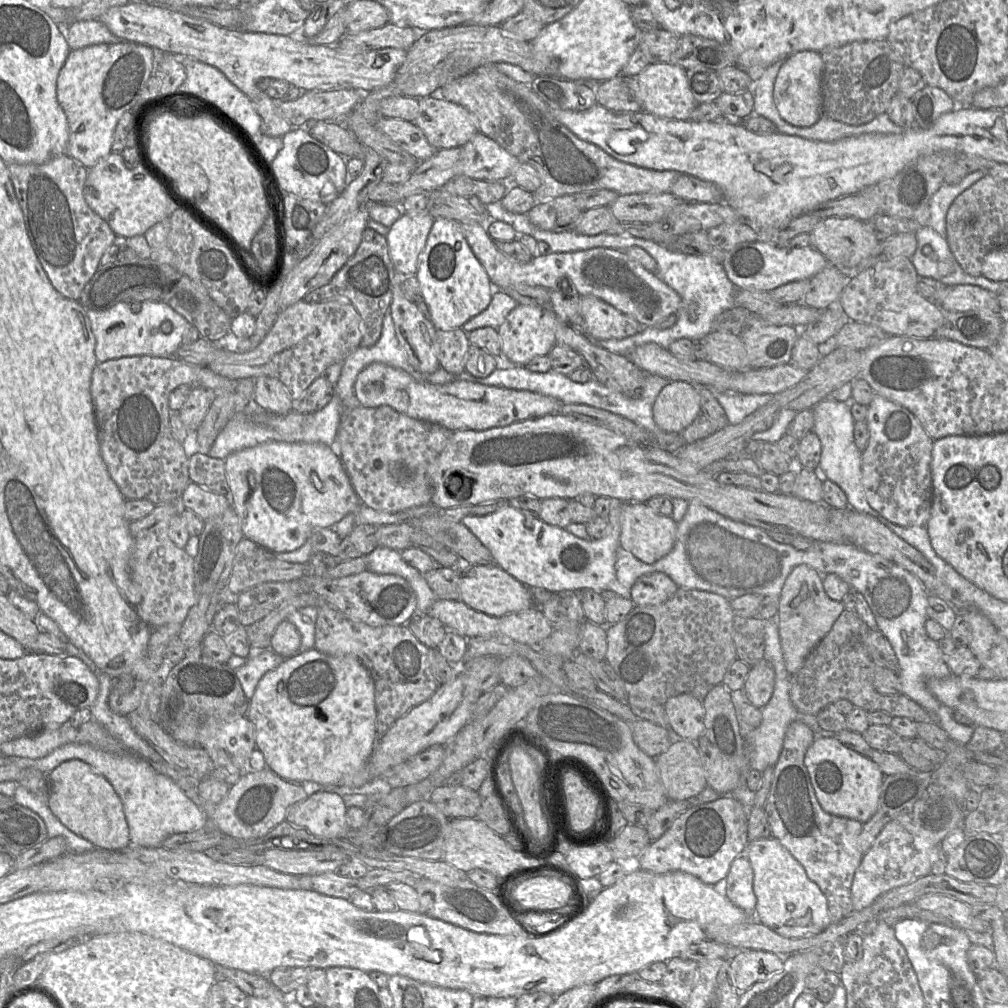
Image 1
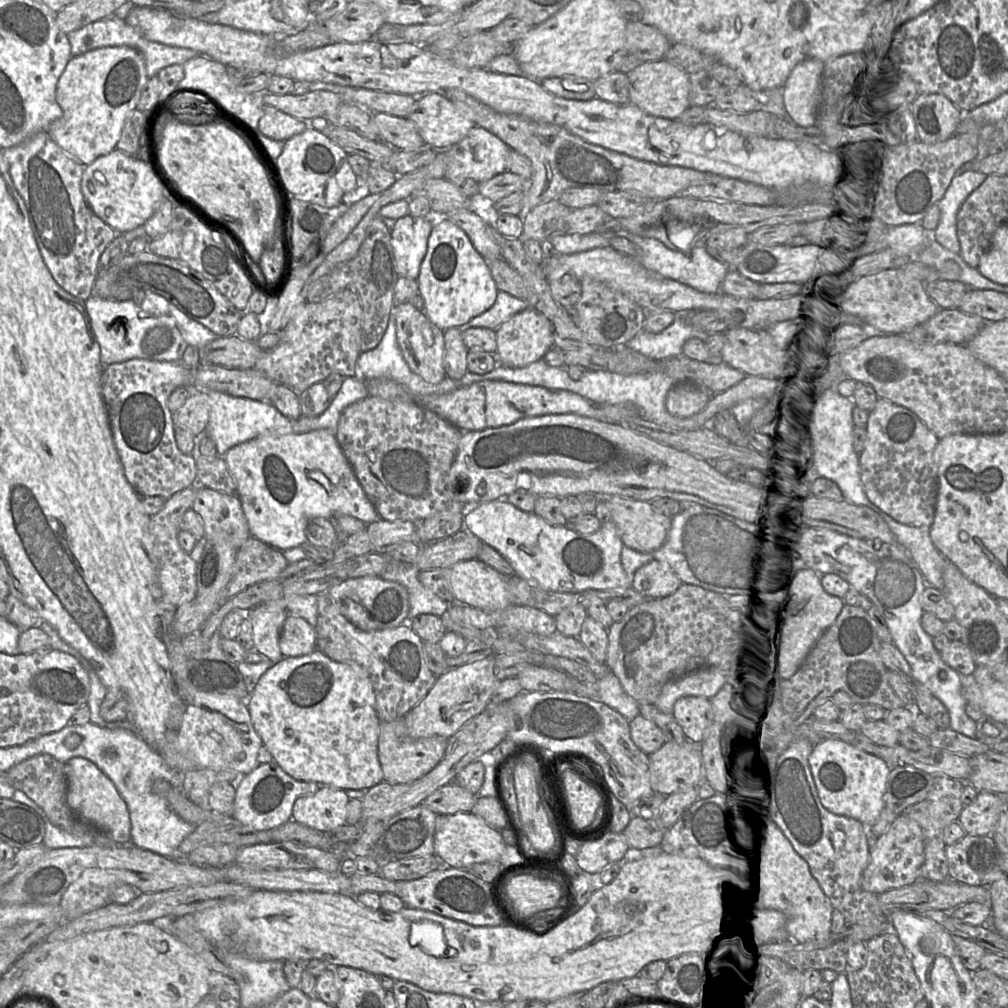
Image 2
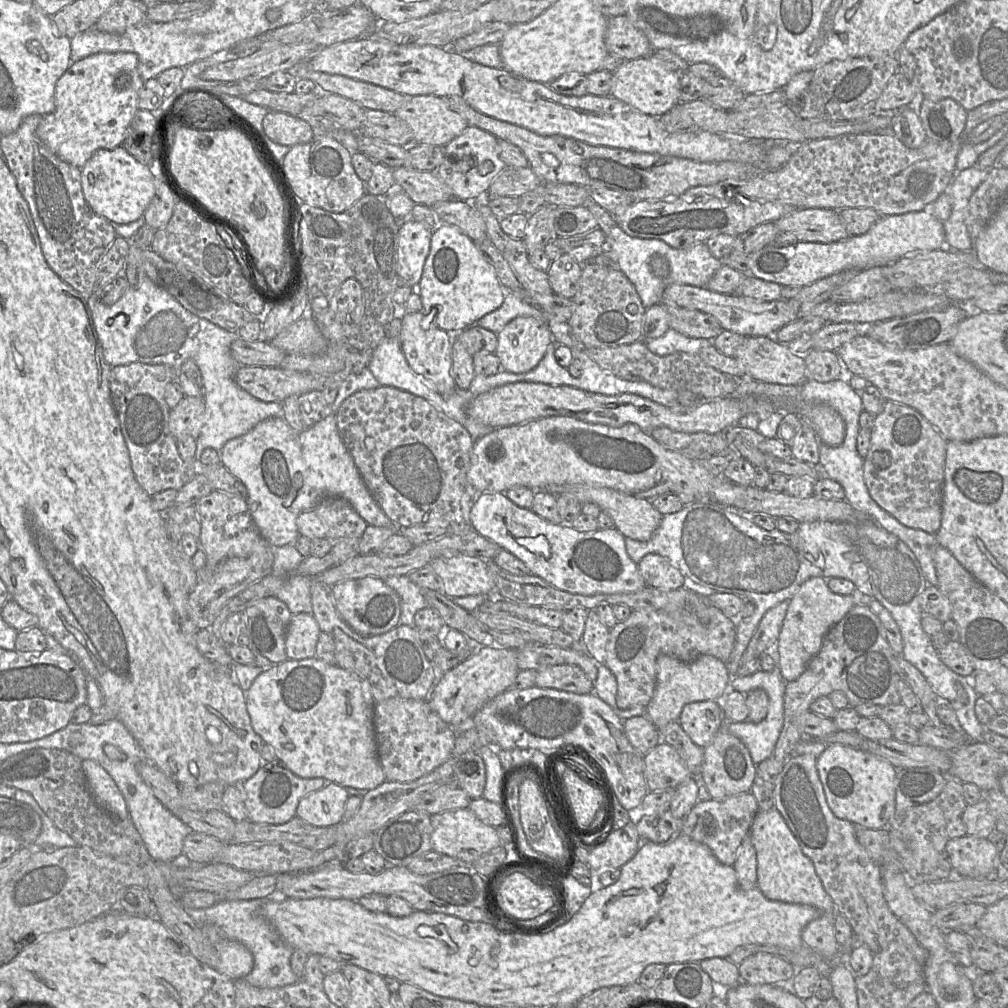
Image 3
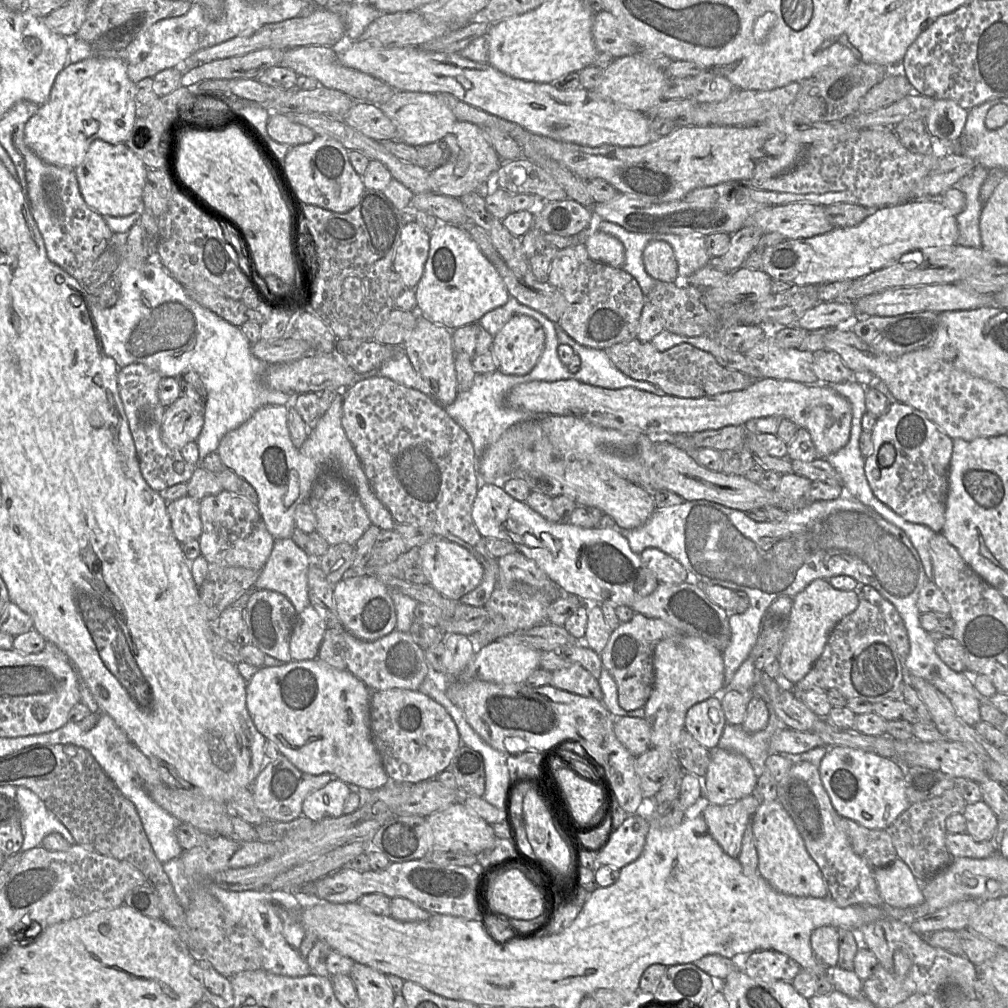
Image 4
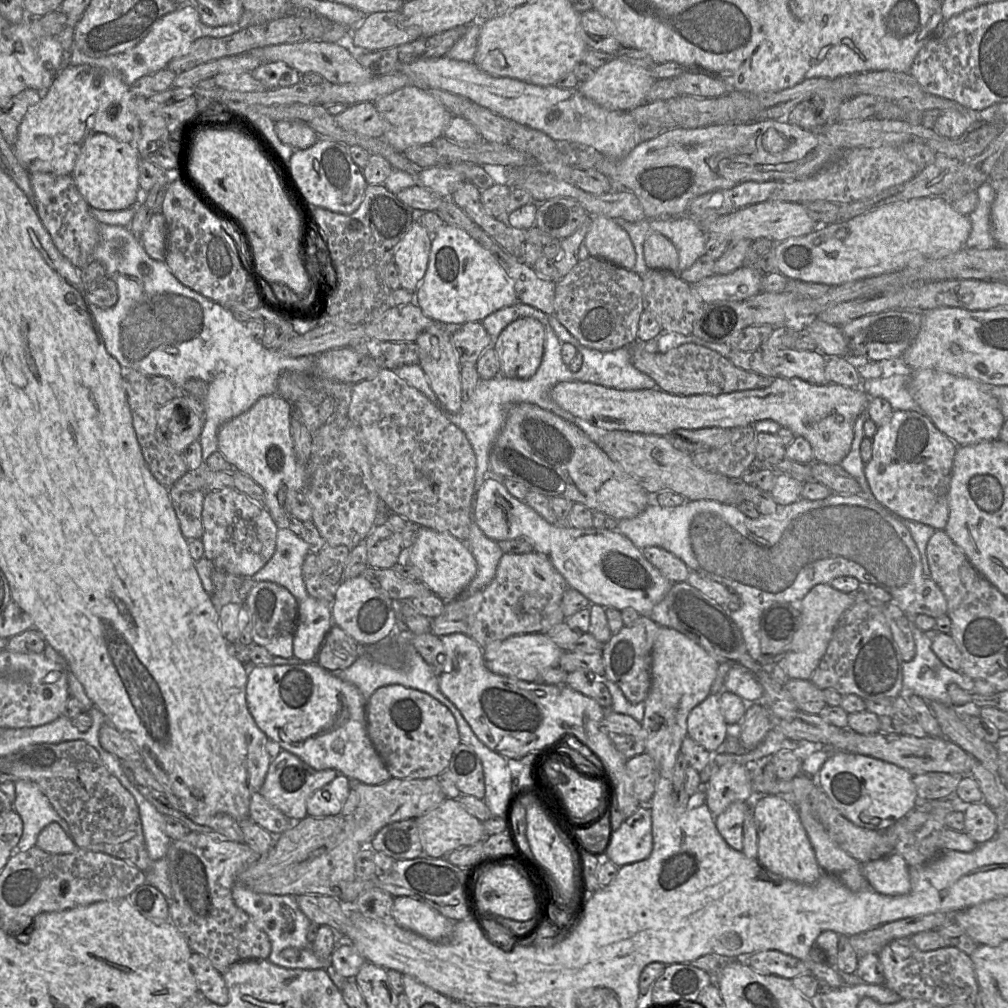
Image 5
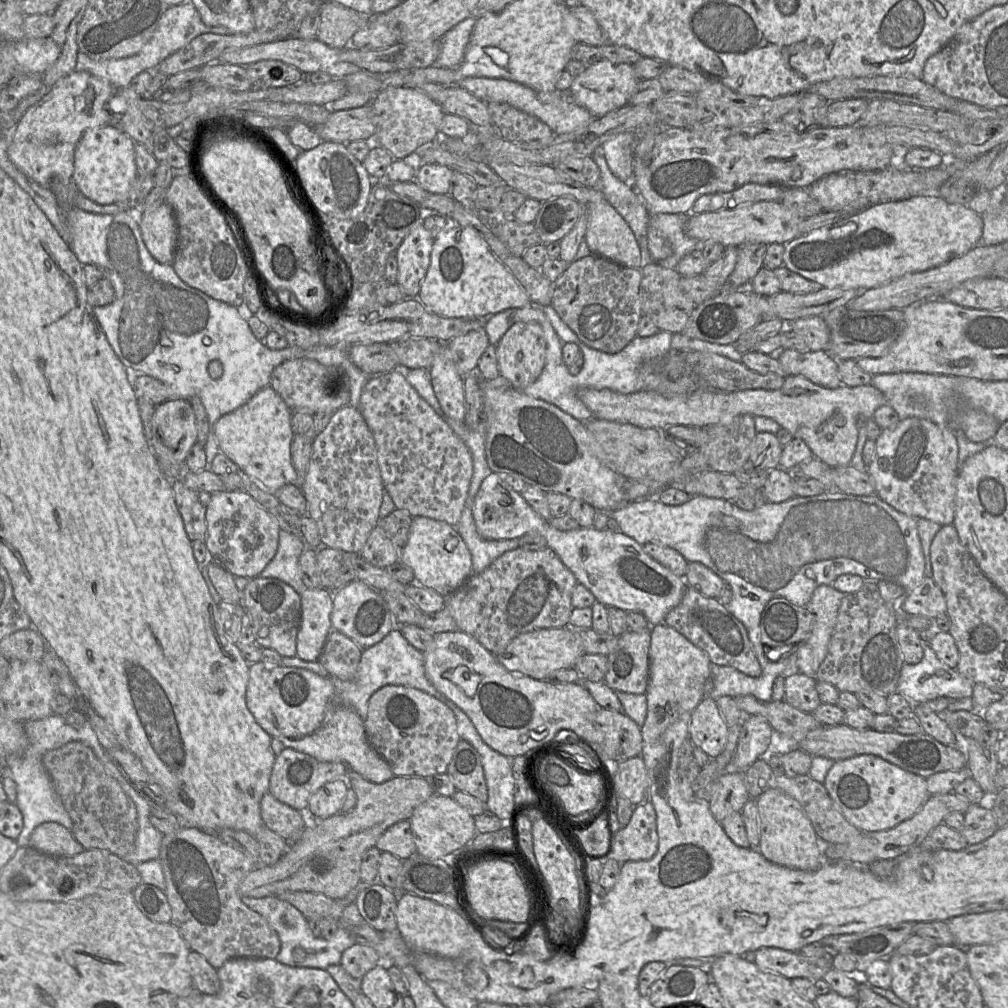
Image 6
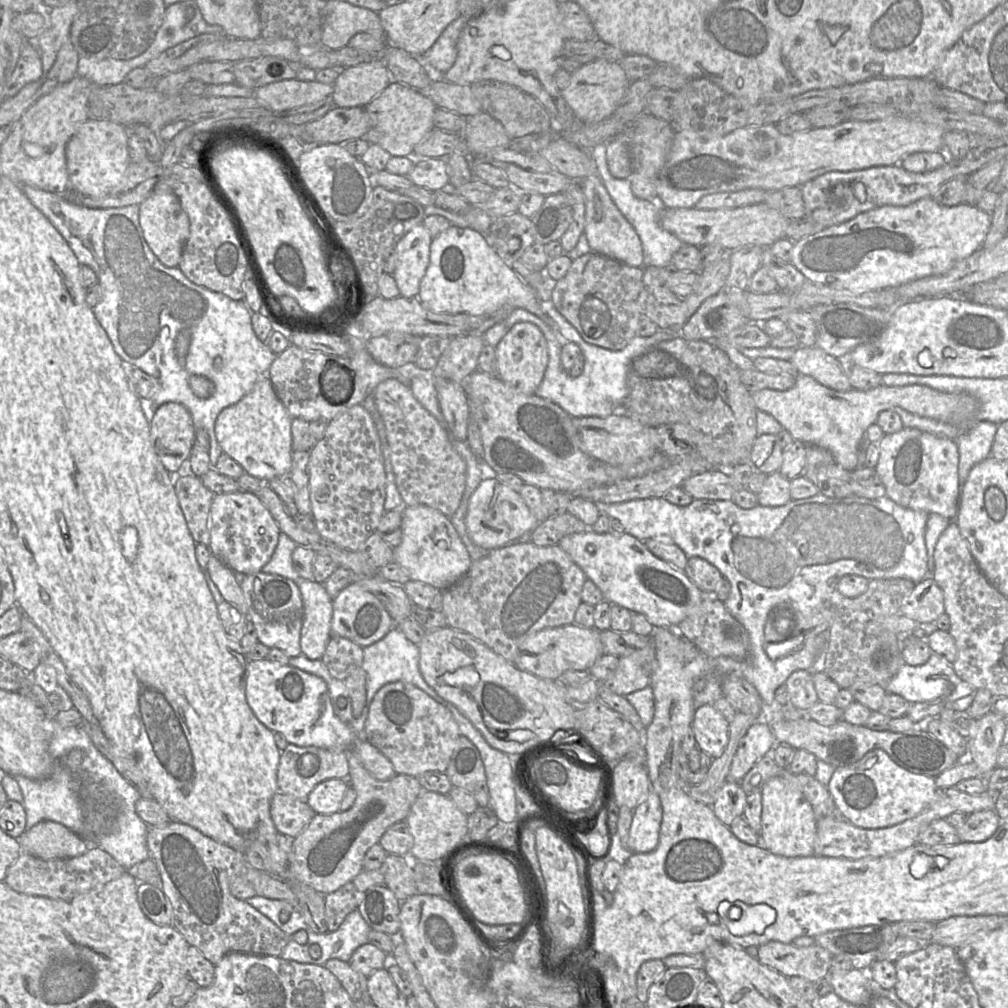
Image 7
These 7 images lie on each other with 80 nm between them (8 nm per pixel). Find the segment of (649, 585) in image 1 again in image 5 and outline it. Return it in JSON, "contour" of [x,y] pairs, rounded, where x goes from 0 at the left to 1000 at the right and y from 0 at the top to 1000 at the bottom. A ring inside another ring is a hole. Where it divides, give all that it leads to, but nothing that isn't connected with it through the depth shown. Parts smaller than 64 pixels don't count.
{"contour":[[[650,542],[635,545],[639,553],[666,578],[681,576],[685,564],[666,548]]]}

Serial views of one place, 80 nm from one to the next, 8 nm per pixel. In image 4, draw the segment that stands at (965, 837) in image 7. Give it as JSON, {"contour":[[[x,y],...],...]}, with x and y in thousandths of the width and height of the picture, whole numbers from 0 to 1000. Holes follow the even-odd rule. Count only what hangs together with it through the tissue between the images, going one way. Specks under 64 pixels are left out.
{"contour":[[[975,794],[959,798],[955,809],[958,812],[958,825],[968,834],[985,832],[990,819],[990,812]]]}

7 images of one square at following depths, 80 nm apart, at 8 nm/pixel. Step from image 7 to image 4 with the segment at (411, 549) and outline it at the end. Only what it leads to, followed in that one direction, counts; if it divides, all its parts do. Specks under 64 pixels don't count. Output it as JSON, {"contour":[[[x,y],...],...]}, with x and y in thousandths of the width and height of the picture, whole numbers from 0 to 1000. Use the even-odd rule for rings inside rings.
{"contour":[[[429,533],[416,543],[416,563],[425,579],[444,594],[455,596],[478,576],[480,563],[464,545],[438,533]]]}

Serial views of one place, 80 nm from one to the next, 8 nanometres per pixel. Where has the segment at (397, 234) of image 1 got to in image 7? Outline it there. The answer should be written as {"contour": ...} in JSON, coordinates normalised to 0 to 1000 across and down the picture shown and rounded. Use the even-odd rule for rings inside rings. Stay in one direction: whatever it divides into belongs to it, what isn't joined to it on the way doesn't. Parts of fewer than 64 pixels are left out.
{"contour":[[[418,221],[411,224],[392,243],[393,265],[389,272],[397,289],[397,294],[415,294],[417,280],[421,275],[427,257],[429,234]]]}

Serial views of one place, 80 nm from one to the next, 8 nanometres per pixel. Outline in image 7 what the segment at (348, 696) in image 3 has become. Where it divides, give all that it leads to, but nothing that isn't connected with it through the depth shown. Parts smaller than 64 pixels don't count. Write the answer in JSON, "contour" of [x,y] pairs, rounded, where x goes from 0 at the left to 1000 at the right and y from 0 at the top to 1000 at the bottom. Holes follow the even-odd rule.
{"contour":[[[266,654],[246,657],[244,695],[254,712],[270,726],[282,730],[287,738],[324,744],[350,745],[362,763],[374,774],[393,769],[389,757],[361,731],[356,731],[331,707],[323,677],[311,669]]]}

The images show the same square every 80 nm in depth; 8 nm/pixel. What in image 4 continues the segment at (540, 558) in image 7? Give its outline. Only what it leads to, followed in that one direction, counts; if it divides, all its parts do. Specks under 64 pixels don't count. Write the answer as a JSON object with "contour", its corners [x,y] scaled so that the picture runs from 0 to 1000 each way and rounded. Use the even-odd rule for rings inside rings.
{"contour":[[[512,547],[493,555],[494,572],[491,583],[480,599],[484,615],[470,628],[468,634],[473,641],[480,641],[507,630],[514,625],[526,624],[543,617],[543,605],[556,591],[557,586],[543,569],[529,557]]]}

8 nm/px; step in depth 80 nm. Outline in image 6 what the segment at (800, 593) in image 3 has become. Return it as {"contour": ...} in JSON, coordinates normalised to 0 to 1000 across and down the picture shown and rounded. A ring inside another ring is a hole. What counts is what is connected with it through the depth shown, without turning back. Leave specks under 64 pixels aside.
{"contour":[[[813,580],[807,587],[799,602],[809,610],[810,616],[804,632],[789,647],[792,667],[809,673],[819,652],[837,591],[825,580]]]}

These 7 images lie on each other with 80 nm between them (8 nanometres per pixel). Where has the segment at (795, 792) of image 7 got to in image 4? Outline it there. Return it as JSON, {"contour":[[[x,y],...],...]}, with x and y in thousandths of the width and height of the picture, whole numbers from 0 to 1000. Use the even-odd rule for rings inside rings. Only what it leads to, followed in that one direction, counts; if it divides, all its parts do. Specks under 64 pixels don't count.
{"contour":[[[772,795],[755,796],[745,816],[752,846],[752,866],[769,883],[790,890],[822,890],[820,876],[803,848],[789,815]]]}

